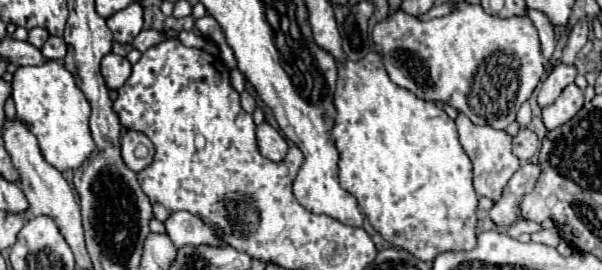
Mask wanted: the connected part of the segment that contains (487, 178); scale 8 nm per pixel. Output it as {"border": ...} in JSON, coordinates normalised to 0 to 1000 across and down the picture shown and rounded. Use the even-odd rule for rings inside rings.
{"border":[[[761,415],[757,467],[761,467],[764,526],[787,607],[787,704],[791,704],[791,719],[807,726],[821,748],[831,741],[837,689],[844,681],[850,644],[864,622],[860,585],[850,570],[850,504],[841,481],[824,481],[814,467],[784,459],[777,430],[767,430],[767,415]]]}

